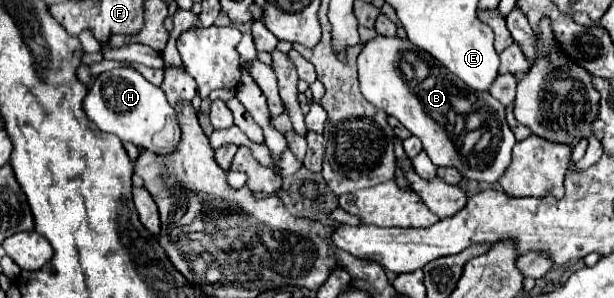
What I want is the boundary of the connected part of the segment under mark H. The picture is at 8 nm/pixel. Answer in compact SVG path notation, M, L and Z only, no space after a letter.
M115 68L101 72L93 80L83 100L83 110L101 132L115 134L123 142L133 142L137 148L151 150L155 154L171 154L177 148L181 132L175 110L169 106L165 92L147 82L133 68Z

